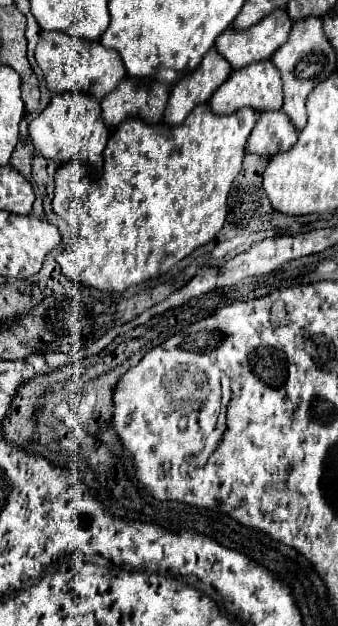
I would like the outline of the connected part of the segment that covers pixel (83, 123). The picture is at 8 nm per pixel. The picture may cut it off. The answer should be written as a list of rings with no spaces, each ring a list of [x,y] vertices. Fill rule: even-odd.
[[[83,92],[55,94],[49,106],[29,124],[29,136],[41,156],[59,164],[69,160],[81,160],[87,162],[91,168],[101,166],[101,154],[109,142],[109,130],[101,118],[99,100]]]

